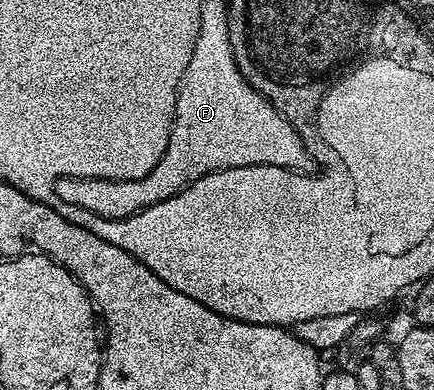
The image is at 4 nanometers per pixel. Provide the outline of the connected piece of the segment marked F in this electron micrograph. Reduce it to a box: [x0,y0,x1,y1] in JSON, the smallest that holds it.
[54,33,317,221]

